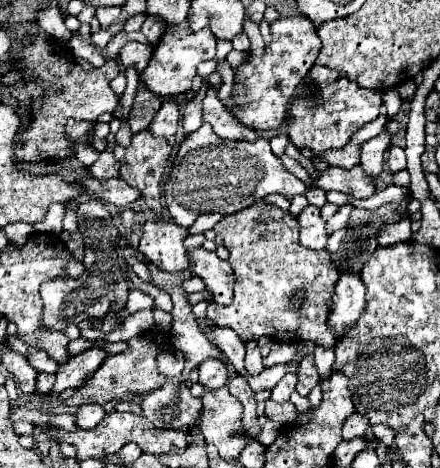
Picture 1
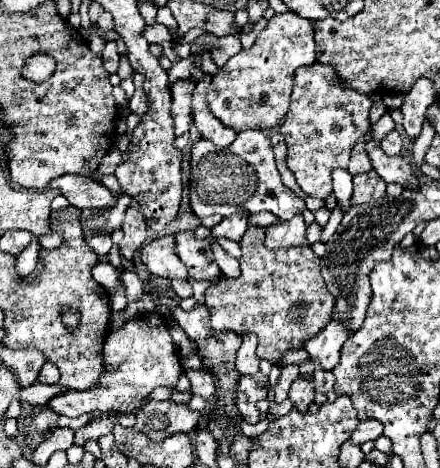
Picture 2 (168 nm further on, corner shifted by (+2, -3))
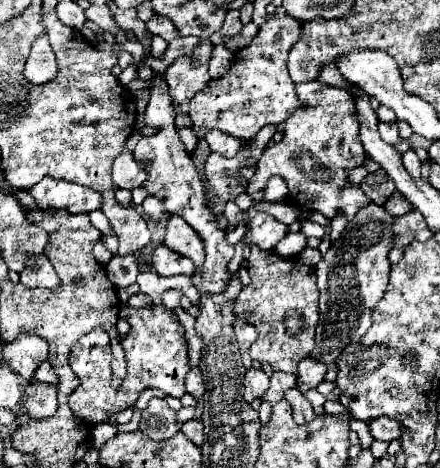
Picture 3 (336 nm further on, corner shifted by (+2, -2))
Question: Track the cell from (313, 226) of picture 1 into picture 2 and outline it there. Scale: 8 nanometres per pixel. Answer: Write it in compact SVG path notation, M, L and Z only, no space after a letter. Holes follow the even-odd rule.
M296 214L290 220L280 220L266 228L266 246L280 248L302 246L306 244L306 220L302 214Z

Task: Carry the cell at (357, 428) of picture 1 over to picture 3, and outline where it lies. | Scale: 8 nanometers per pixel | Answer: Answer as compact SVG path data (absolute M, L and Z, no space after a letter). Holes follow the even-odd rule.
M378 417L378 419L370 421L370 433L374 439L392 441L392 439L398 439L402 435L402 423L396 419Z

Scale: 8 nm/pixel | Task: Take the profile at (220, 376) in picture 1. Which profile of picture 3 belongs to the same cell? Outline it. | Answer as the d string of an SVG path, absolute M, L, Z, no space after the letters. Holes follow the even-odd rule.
M192 367L188 371L188 375L186 375L186 391L196 399L200 399L204 395L204 381L202 381L202 373L200 373L198 367Z

